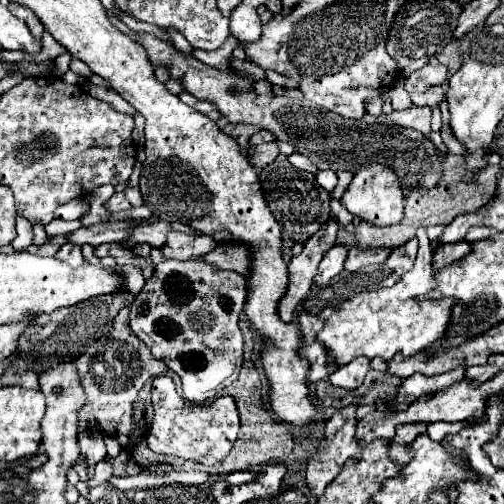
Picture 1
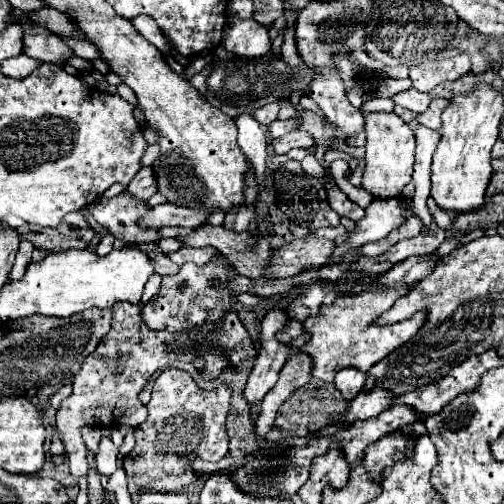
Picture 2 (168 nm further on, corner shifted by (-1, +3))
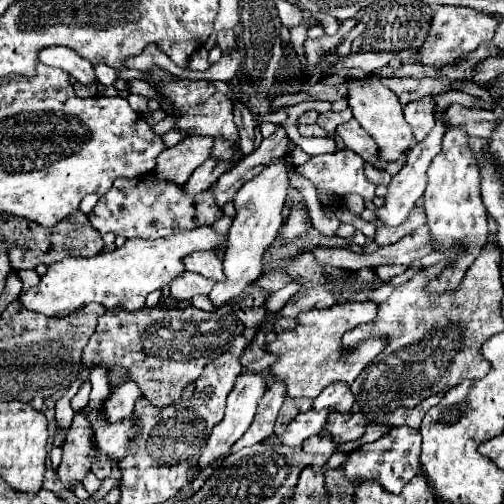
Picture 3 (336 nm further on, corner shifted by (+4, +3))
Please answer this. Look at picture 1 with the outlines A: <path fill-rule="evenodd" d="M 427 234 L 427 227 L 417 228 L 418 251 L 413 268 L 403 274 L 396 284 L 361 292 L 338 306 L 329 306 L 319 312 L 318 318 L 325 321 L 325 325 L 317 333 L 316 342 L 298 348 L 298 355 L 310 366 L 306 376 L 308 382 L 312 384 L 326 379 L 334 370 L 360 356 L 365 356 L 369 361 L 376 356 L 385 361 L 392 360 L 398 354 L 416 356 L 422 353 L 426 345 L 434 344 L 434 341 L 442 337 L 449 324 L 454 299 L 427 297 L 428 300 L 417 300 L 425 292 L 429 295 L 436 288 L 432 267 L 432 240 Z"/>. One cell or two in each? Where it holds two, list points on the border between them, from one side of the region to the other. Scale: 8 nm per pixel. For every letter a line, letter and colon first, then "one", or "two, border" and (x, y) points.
A: two, border (316, 341), (322, 345), (328, 356), (333, 360), (333, 367), (335, 369)

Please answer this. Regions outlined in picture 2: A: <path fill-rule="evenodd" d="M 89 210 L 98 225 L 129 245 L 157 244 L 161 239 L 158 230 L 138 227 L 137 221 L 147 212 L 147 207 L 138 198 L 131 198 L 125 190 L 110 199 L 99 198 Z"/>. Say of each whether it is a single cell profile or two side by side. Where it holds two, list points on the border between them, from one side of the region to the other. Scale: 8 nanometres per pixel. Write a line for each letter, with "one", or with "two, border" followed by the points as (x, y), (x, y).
A: one

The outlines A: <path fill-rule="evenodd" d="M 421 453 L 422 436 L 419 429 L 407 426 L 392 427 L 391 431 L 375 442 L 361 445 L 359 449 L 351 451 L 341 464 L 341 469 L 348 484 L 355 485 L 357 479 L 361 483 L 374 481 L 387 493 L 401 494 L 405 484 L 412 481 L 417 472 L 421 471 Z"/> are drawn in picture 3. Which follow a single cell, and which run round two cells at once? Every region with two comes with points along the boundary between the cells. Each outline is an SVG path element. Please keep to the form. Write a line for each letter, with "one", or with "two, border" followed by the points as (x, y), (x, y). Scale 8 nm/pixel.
A: one

